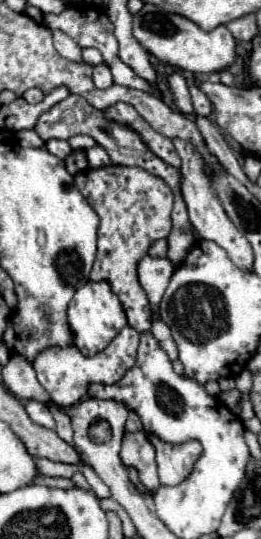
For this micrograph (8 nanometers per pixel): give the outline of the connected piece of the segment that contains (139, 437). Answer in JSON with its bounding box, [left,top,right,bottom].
[121,432,161,492]

